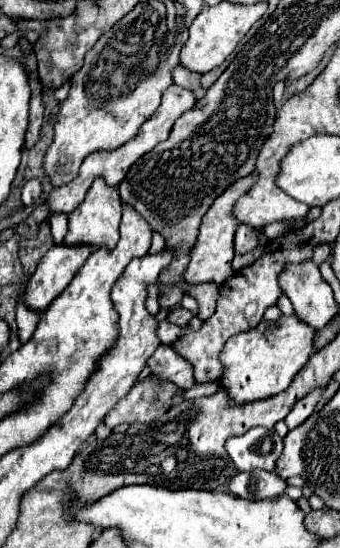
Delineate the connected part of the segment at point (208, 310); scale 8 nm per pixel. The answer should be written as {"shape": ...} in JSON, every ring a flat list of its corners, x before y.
{"shape":[[205,282,199,286,185,286,187,294,193,294,199,302,199,318,207,320,215,312,215,302,219,296,219,284,215,282]]}

